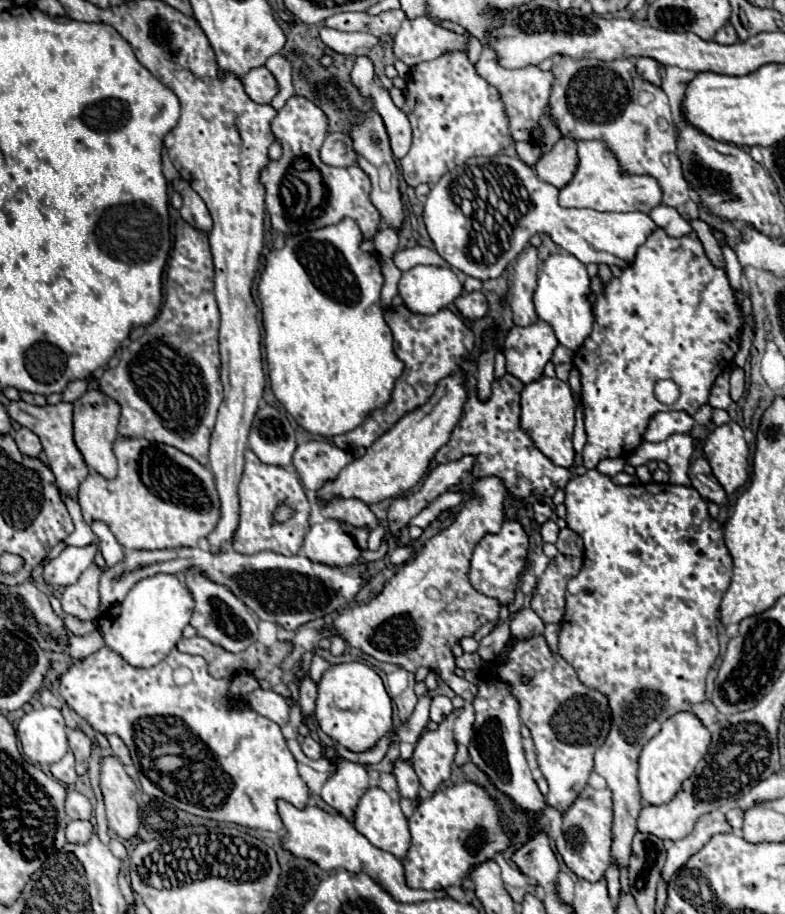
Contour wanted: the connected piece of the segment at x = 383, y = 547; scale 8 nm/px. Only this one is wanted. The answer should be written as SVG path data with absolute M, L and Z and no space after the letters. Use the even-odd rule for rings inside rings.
M389 534L385 535L384 538L382 539L379 549L375 552L372 552L368 549L362 550L361 557L362 557L363 561L373 562L373 561L376 561L376 560L384 557L388 551L389 538L390 538Z

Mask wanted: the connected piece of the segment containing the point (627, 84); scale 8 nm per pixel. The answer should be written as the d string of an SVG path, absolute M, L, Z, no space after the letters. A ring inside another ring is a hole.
M556 59L552 65L552 93L550 93L550 117L556 121L564 137L596 139L608 145L608 151L620 161L620 171L628 175L656 177L662 189L660 205L674 207L682 219L698 219L698 205L688 195L688 185L682 177L680 161L676 157L676 135L672 125L672 113L666 93L640 79L634 73L632 61L596 61L596 59ZM650 91L650 103L640 103L640 95Z

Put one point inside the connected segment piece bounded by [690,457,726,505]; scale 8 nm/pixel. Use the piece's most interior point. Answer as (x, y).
(703, 481)

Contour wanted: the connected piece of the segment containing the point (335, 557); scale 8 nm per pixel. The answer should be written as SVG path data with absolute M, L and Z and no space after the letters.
M324 519L310 527L302 553L316 561L332 567L346 567L360 559L360 547L352 539L352 535L340 525L340 521Z

